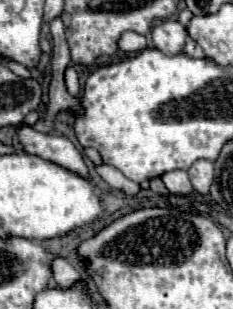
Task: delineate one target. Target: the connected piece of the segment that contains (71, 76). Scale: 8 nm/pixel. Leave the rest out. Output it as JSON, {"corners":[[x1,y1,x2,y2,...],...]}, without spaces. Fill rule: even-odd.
{"corners":[[72,66,66,70,66,88,68,88,68,92,72,96,80,96,81,86,80,82,78,82,78,74,76,74,76,70]]}

